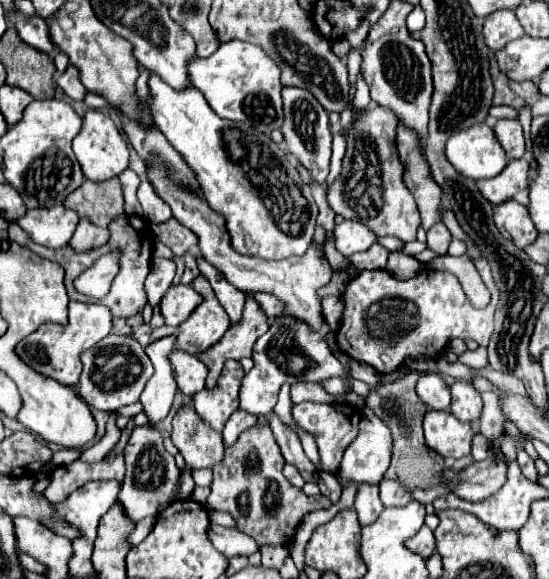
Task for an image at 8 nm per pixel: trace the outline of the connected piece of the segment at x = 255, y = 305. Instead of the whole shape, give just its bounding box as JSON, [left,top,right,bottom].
[197,294,267,388]

